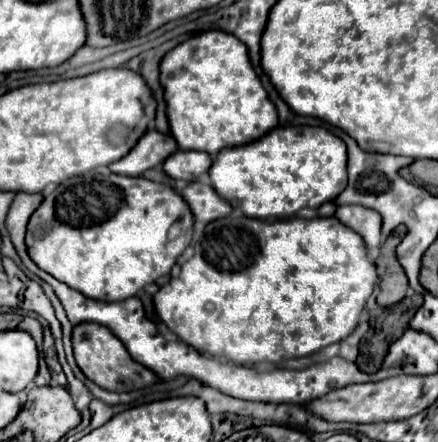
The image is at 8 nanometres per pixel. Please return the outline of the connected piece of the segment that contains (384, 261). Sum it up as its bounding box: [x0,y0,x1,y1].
[375,232,409,306]

